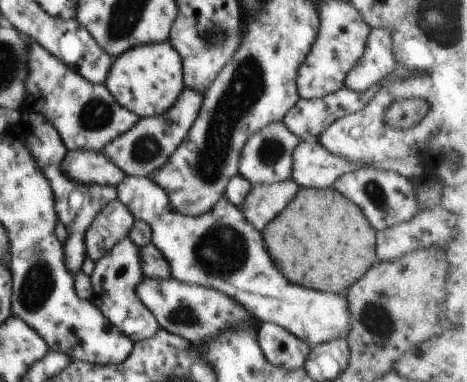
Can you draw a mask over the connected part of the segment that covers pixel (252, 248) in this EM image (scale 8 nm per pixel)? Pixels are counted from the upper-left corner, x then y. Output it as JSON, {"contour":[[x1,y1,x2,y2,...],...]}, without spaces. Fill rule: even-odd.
{"contour":[[125,175,115,190,116,198,129,208,133,217,150,225,151,243,162,252,162,256,170,264,172,279,216,289,242,304,258,321,281,326,310,347,336,340,336,338,347,340,348,334,350,334,350,312,348,312,346,296,340,298,336,294,324,294,324,292,318,294,316,290,308,290,308,288,290,284,278,272,272,258,268,256,262,233,245,219,240,207,228,202,228,198,222,196,210,212,194,217,183,215,174,209,168,194,152,178]]}

